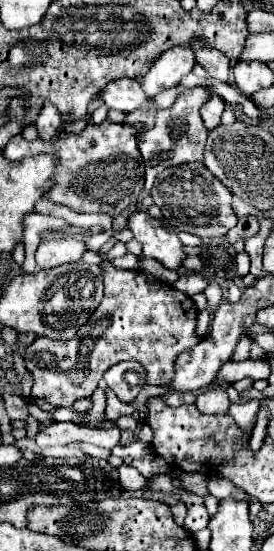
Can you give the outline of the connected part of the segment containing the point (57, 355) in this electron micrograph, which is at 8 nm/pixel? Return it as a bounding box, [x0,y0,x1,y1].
[23,263,201,407]

